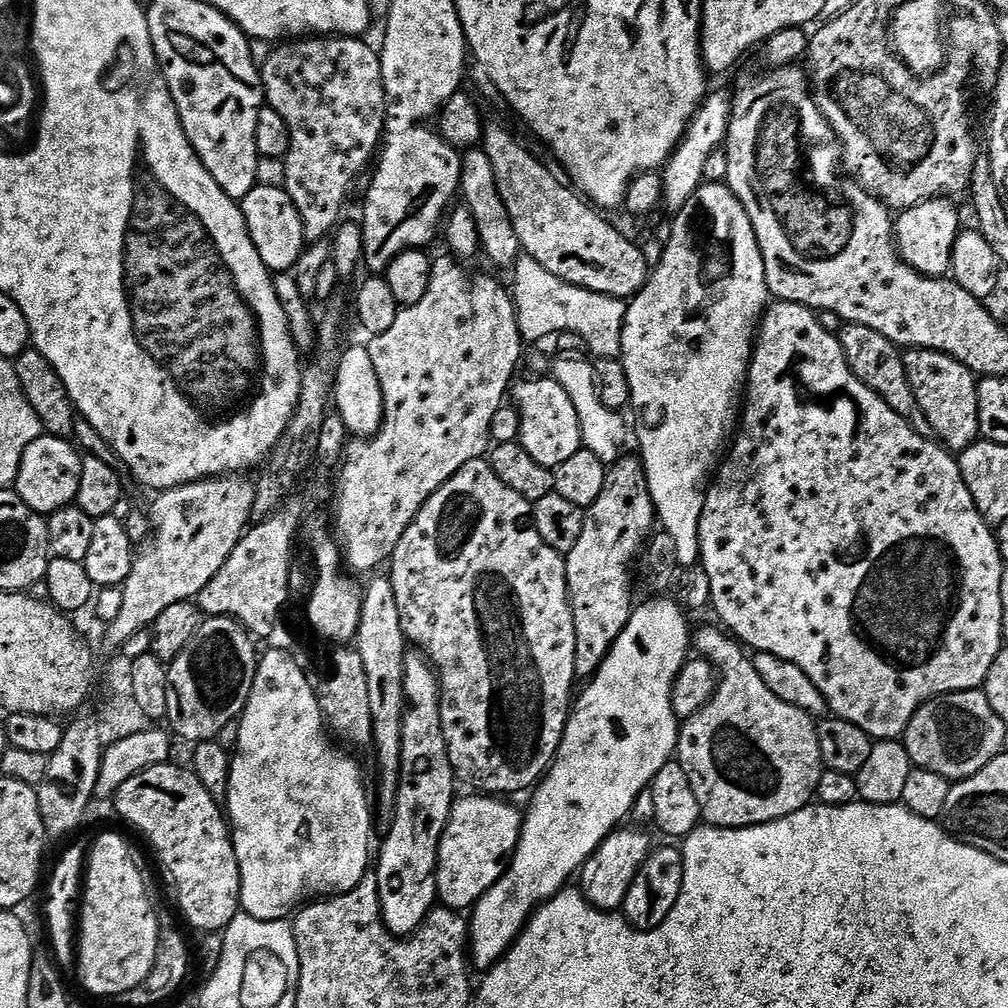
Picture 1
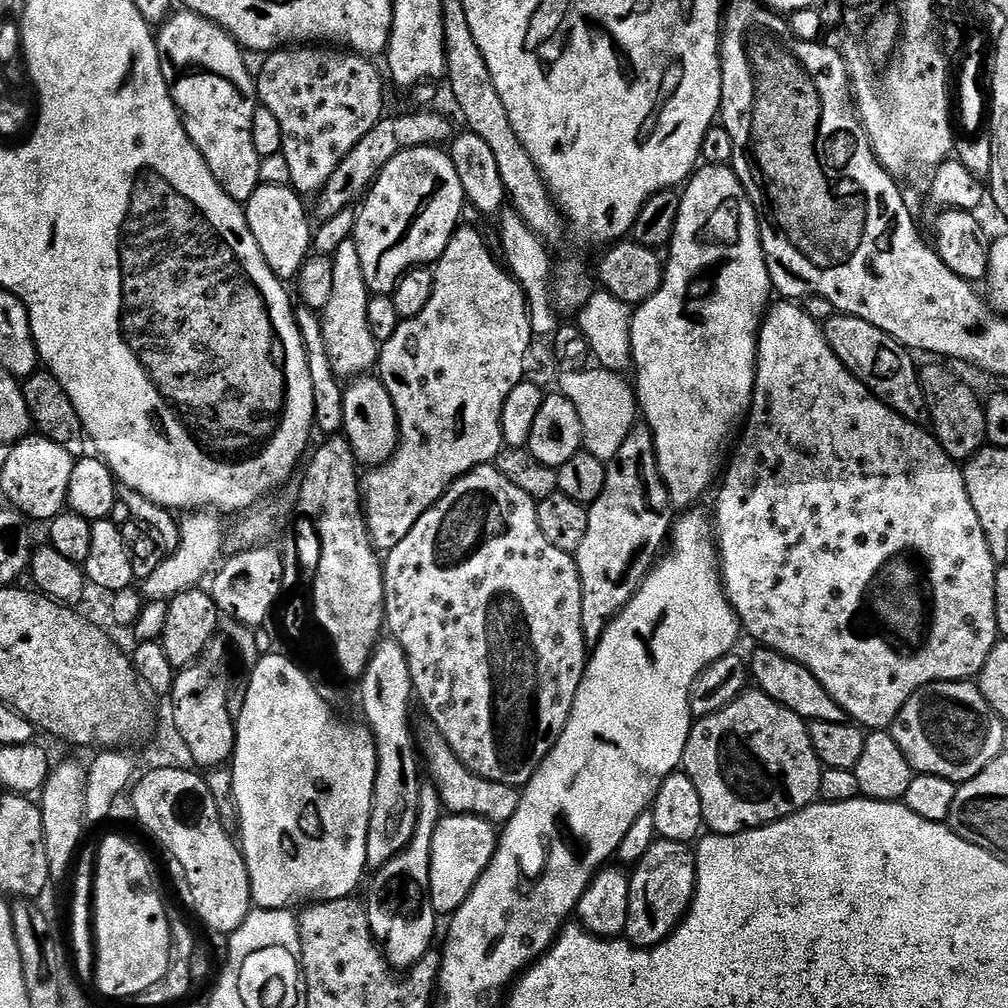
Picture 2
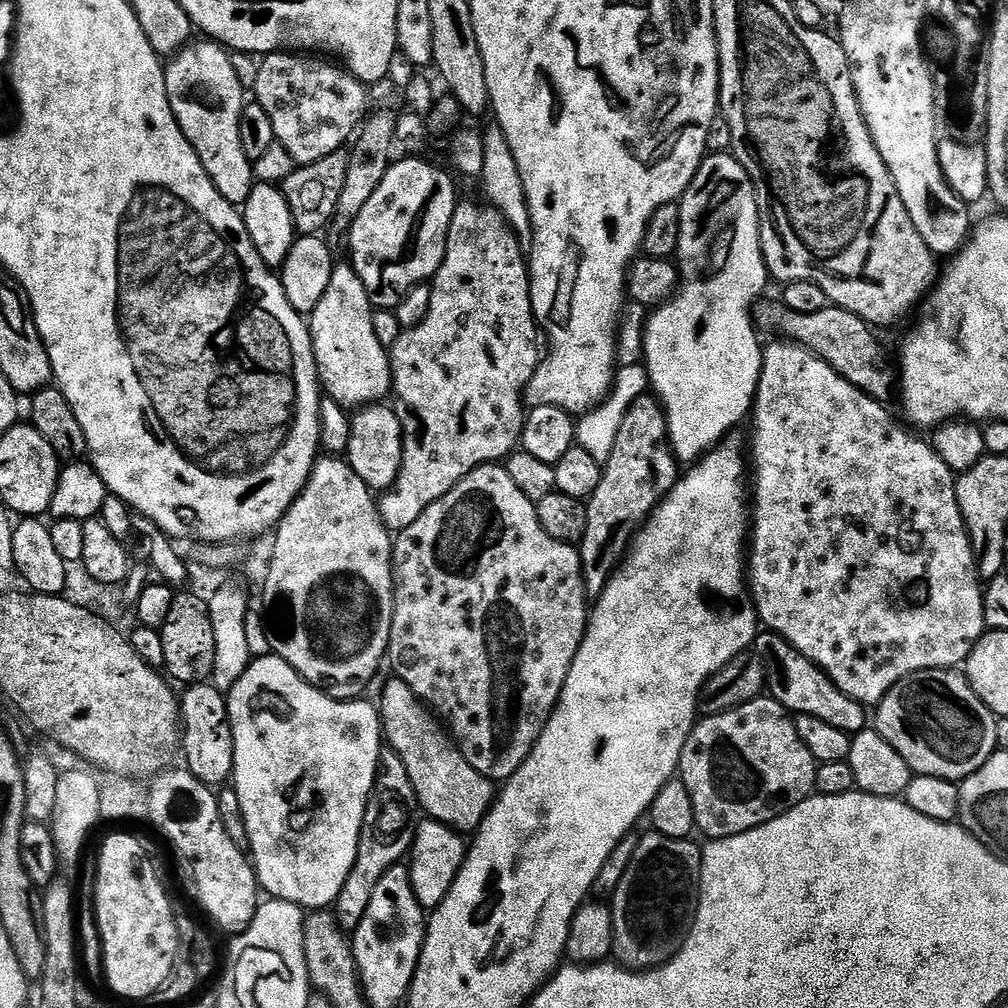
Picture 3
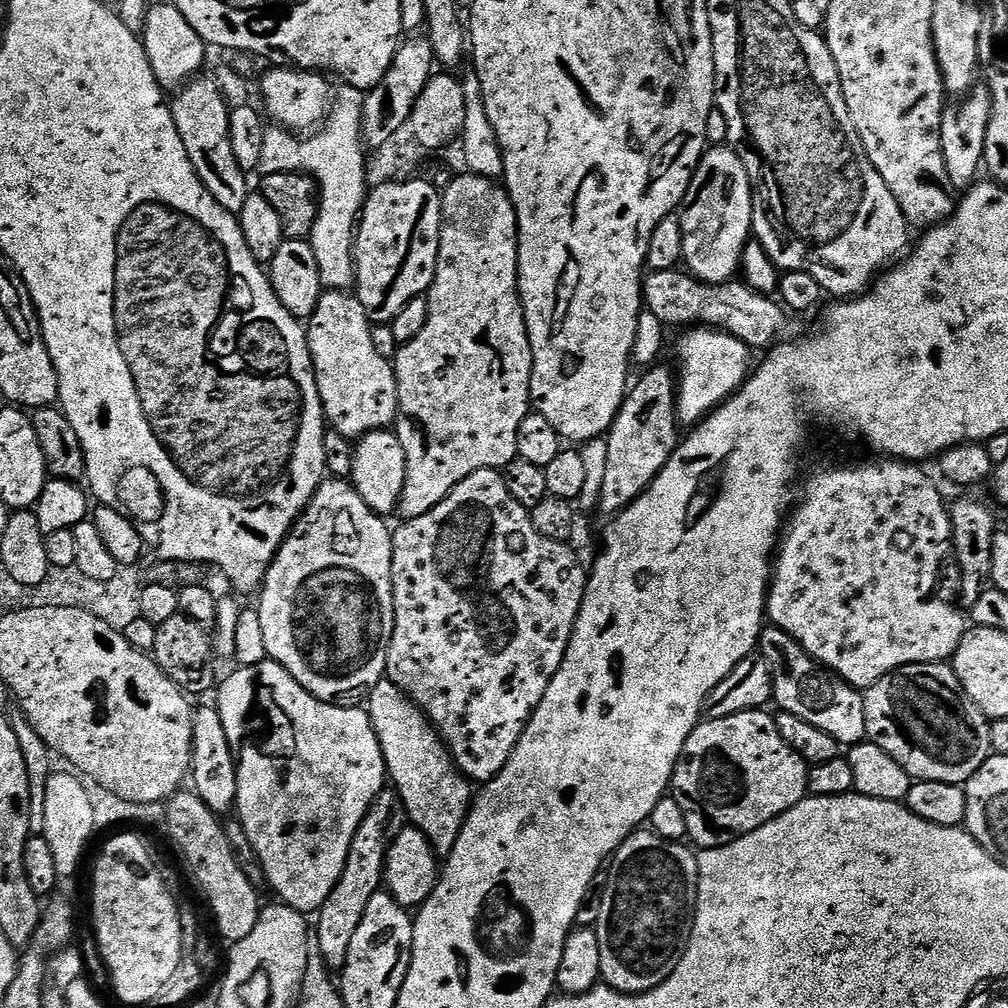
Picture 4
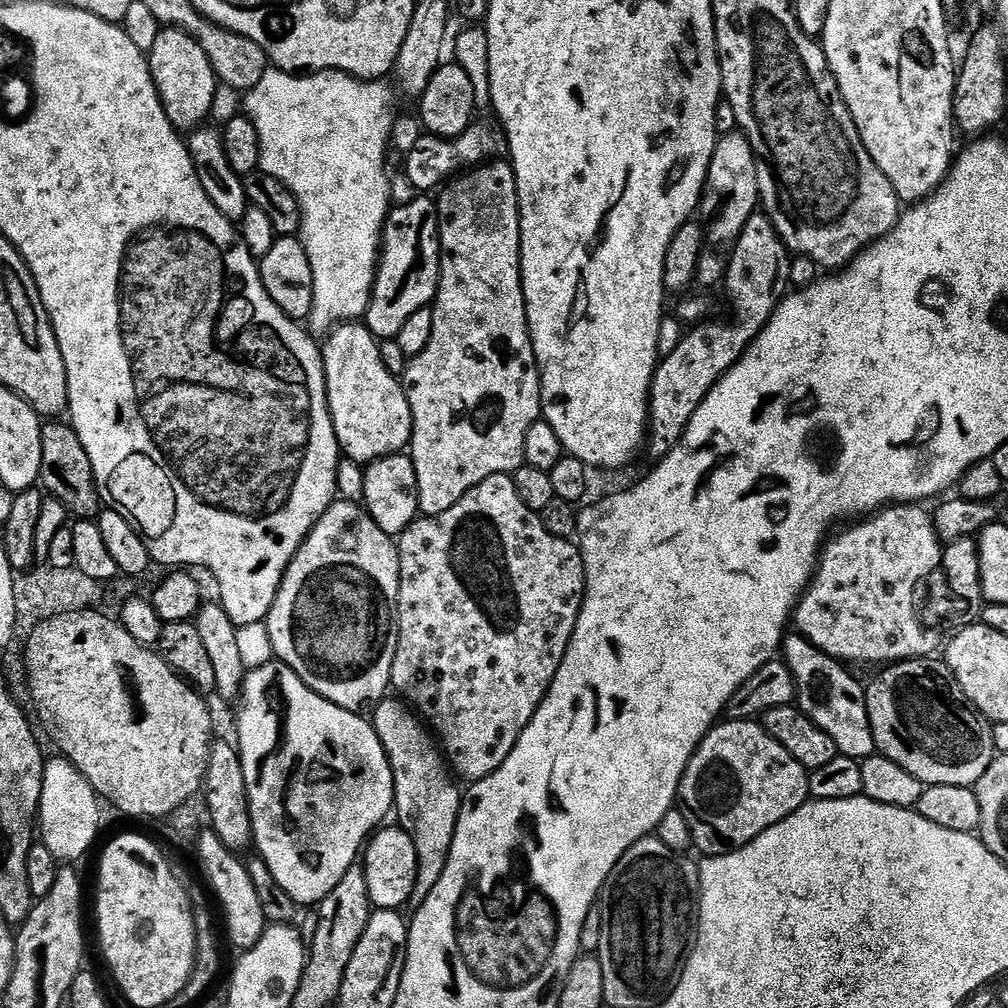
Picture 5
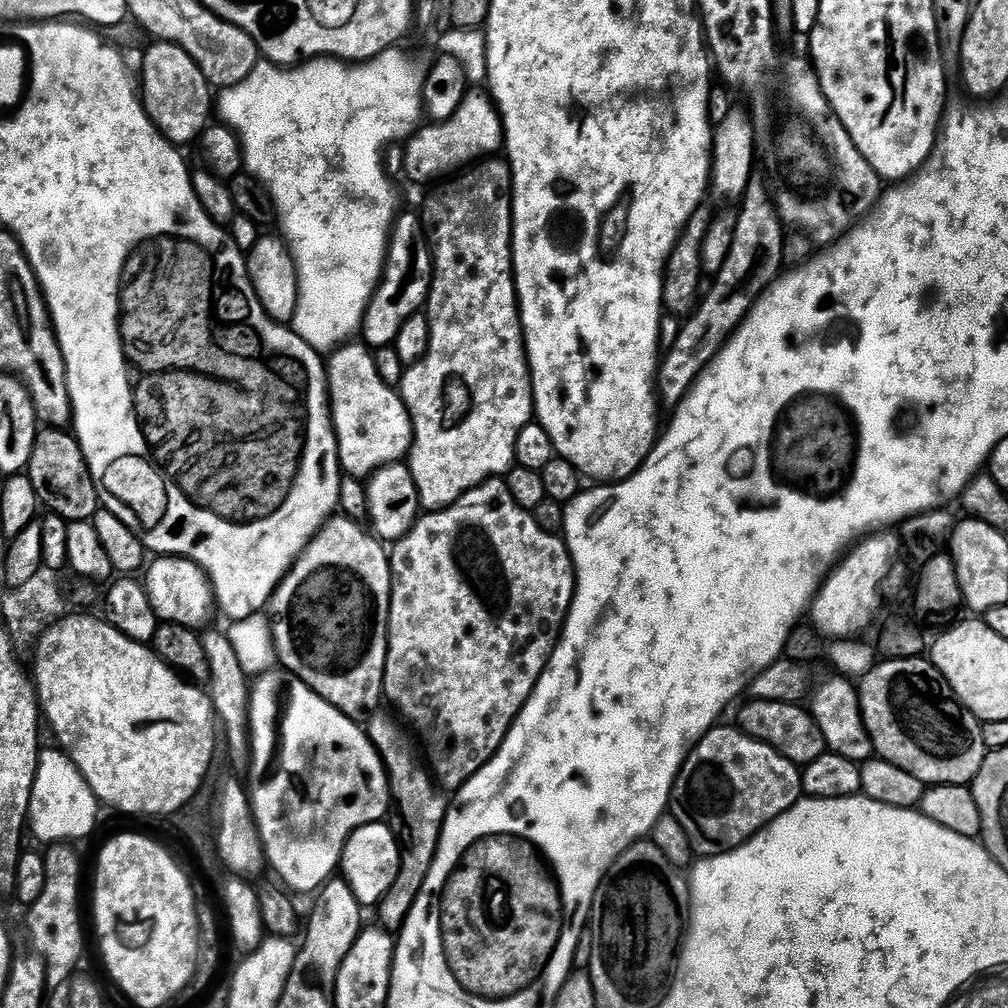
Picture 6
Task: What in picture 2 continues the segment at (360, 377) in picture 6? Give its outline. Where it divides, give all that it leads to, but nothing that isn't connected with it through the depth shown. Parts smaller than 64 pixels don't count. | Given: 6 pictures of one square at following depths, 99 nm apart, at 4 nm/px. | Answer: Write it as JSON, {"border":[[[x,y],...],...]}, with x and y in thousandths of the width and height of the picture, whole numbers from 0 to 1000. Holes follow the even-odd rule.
{"border":[[[352,238],[339,240],[327,257],[331,264],[331,288],[327,288],[327,300],[319,308],[323,349],[334,374],[357,374],[370,368],[375,357],[375,338],[367,331],[367,321],[363,319],[367,291],[363,276],[359,276],[359,260],[355,257]]]}

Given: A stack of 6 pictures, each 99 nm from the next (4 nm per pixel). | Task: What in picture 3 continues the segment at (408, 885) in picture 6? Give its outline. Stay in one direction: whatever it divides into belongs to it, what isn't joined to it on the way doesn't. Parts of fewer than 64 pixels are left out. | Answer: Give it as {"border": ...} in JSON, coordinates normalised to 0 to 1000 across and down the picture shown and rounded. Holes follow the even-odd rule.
{"border":[[[385,673],[377,687],[375,705],[380,733],[399,754],[420,809],[454,826],[471,826],[490,797],[489,775],[474,768],[474,764],[462,756],[441,719],[422,701],[403,677]]]}

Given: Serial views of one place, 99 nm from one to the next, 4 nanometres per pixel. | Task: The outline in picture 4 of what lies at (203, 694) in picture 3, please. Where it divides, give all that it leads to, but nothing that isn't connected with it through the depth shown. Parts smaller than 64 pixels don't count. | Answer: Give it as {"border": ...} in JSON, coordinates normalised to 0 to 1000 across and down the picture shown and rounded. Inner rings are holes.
{"border":[[[207,700],[207,702],[195,701],[190,711],[190,764],[188,767],[188,778],[194,789],[200,792],[200,796],[204,796],[207,804],[219,812],[225,811],[225,806],[234,798],[234,790],[237,791],[239,789],[238,766],[234,761],[234,749],[230,746],[228,732],[224,732],[224,720],[220,720],[218,703],[213,700]]]}

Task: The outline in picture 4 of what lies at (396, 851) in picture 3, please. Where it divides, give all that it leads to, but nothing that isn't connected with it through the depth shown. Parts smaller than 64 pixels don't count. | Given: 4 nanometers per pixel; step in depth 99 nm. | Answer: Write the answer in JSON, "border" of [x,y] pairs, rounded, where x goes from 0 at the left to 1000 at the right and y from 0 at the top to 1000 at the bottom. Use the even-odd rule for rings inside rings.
{"border":[[[382,784],[374,790],[365,802],[361,814],[351,827],[351,835],[347,839],[345,854],[337,873],[331,879],[327,891],[315,903],[317,918],[313,918],[312,932],[317,937],[319,950],[326,961],[340,961],[343,946],[347,946],[347,935],[351,931],[351,923],[359,915],[359,907],[363,907],[363,899],[367,899],[367,891],[378,884],[381,872],[381,857],[385,853],[385,844],[395,831],[395,827],[403,819],[401,796],[392,784]]]}

